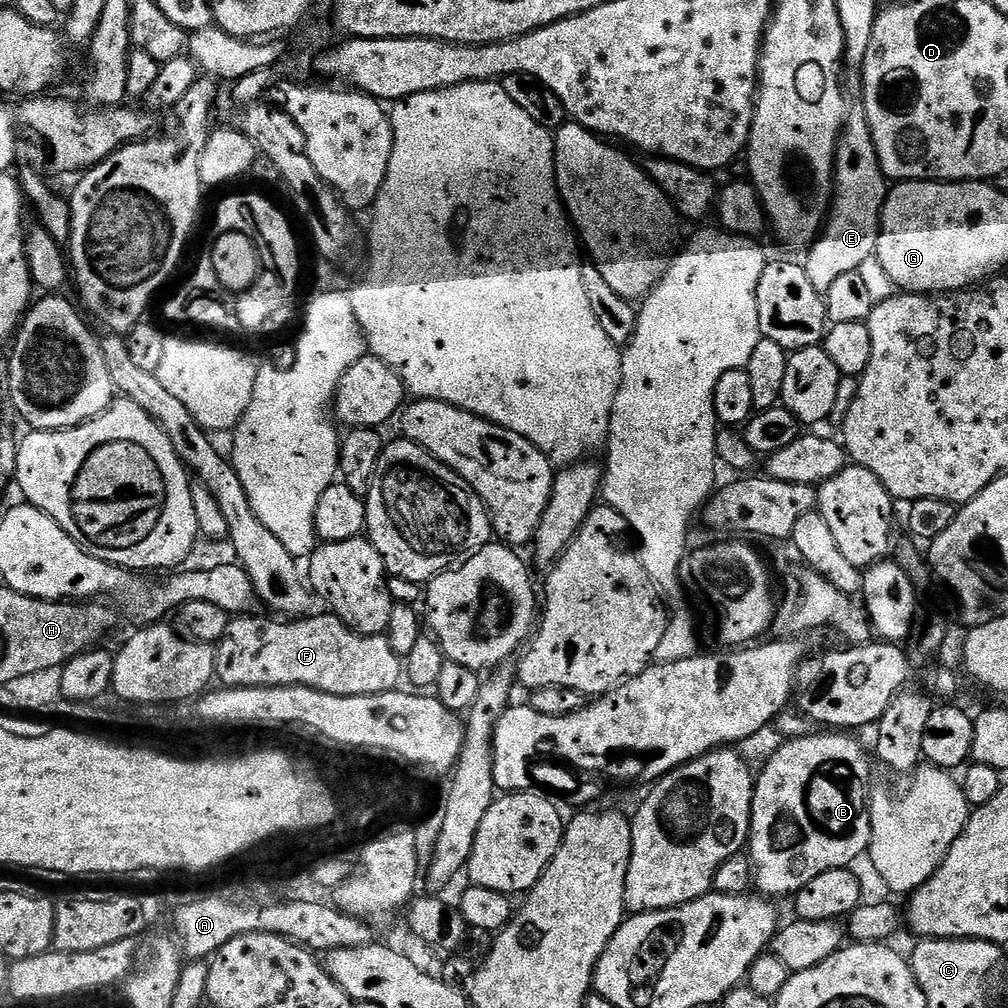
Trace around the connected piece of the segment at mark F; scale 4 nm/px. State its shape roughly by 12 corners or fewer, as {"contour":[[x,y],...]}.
{"contour":[[240,614],[215,645],[226,688],[391,692],[387,635],[335,614]]}

